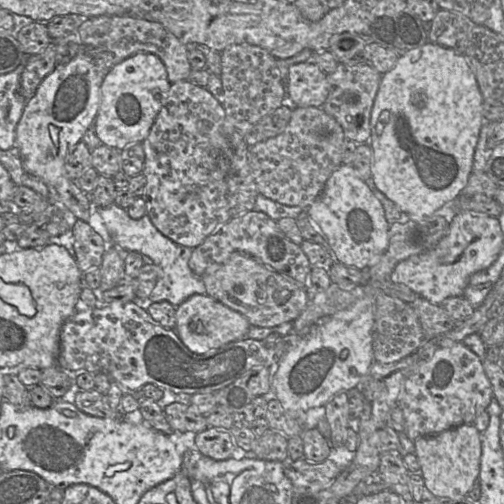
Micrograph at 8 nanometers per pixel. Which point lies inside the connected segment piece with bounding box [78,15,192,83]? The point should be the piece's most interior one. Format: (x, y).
(108, 39)

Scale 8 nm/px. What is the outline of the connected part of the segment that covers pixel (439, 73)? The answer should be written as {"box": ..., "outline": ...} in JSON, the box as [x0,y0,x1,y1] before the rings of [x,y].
{"box":[368,42,484,220],"outline":[[[427,42],[420,48],[400,54],[394,67],[382,75],[370,117],[371,135],[368,143],[372,149],[371,177],[377,189],[391,199],[402,212],[408,214],[412,220],[424,220],[435,215],[440,209],[453,204],[452,202],[459,197],[466,186],[473,171],[475,148],[481,127],[484,124],[483,104],[483,97],[476,77],[464,54],[432,42]]]}

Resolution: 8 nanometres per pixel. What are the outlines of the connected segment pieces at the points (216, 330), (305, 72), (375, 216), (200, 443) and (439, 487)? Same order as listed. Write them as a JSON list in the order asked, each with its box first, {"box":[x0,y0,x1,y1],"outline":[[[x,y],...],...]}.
[{"box":[175,294,249,355],"outline":[[[196,294],[176,307],[175,331],[184,345],[193,353],[201,355],[229,342],[248,337],[249,321],[239,312],[230,309],[207,294]]]},{"box":[286,61,329,107],"outline":[[[310,61],[290,66],[286,94],[294,107],[322,107],[329,95],[328,75]]]},{"box":[307,164,389,269],"outline":[[[341,164],[328,178],[320,196],[307,209],[331,247],[336,261],[358,269],[369,268],[379,262],[389,244],[389,224],[381,202],[376,198],[352,164]]]},{"box":[195,427,235,461],"outline":[[[208,427],[197,433],[195,443],[199,452],[217,461],[227,460],[234,455],[235,443],[230,431]]]},{"box":[414,424,482,499],"outline":[[[463,424],[414,441],[426,489],[439,499],[464,497],[478,481],[482,454],[481,434],[474,425]]]}]

